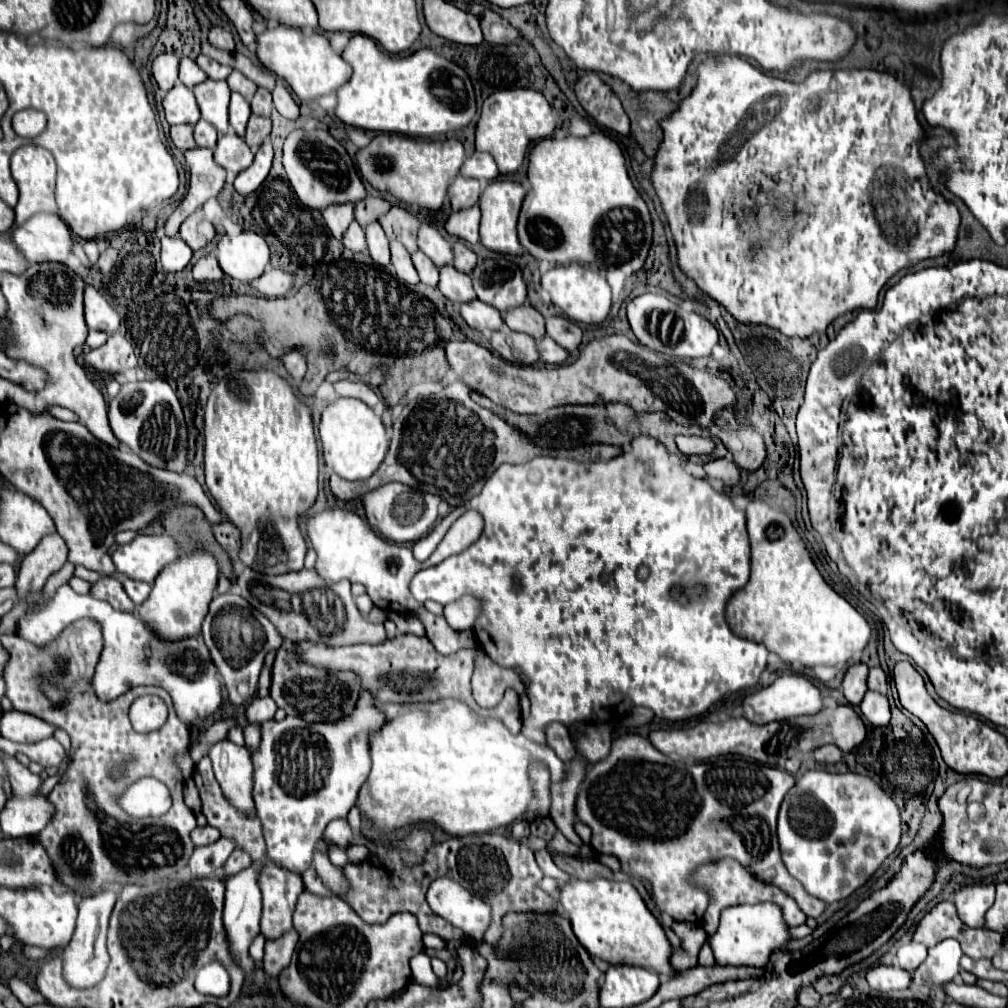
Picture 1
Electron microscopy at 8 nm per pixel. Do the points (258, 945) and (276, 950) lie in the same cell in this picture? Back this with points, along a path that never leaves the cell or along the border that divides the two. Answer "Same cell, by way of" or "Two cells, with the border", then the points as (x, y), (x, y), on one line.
Two cells, with the border (259, 966), (261, 962), (263, 962), (265, 953), (264, 949), (265, 944), (267, 942)

